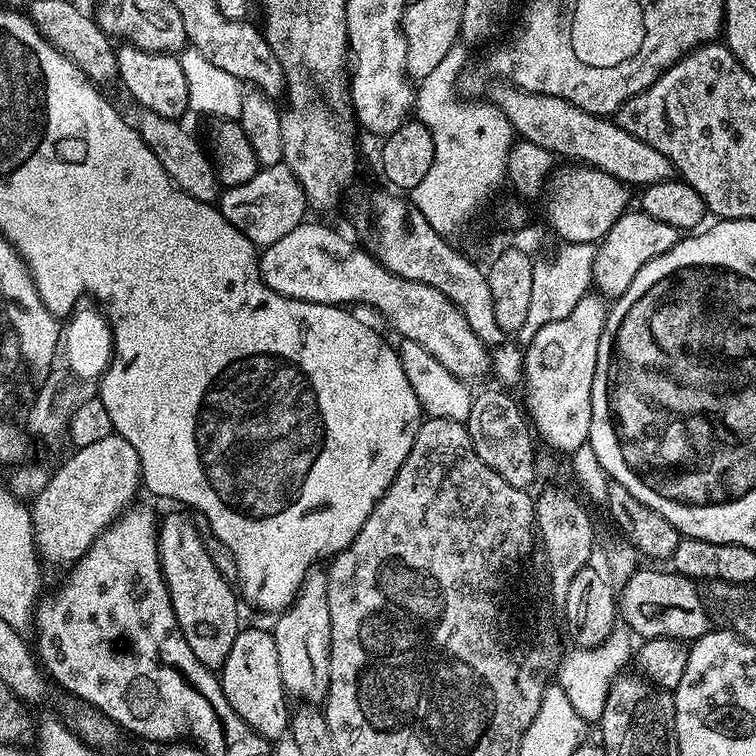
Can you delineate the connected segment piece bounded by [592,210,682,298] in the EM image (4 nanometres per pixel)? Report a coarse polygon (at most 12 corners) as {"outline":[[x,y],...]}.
{"outline":[[624,212],[599,241],[592,274],[604,298],[621,296],[681,229]]}

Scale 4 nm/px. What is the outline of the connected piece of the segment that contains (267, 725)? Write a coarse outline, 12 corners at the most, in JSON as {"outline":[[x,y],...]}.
{"outline":[[245,627],[218,679],[230,706],[276,742],[289,693],[271,631]]}

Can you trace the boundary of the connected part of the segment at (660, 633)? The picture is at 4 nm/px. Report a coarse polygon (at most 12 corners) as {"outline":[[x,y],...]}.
{"outline":[[633,572],[619,613],[644,640],[713,631],[697,581]]}

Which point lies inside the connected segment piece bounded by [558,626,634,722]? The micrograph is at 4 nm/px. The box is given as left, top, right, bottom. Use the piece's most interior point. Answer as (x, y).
(587, 674)

